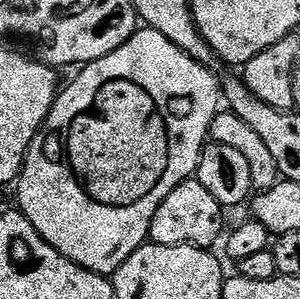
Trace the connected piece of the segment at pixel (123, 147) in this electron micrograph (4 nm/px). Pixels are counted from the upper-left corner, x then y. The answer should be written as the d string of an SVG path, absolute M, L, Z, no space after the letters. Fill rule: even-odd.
M143 27L128 39L115 53L107 53L107 57L99 57L99 61L86 63L81 71L73 79L69 88L62 90L53 102L45 123L41 126L37 136L33 138L33 144L29 146L29 152L25 154L25 164L21 166L21 174L16 180L17 203L21 214L35 225L35 229L55 250L63 257L67 257L75 265L79 265L85 271L94 271L97 275L111 277L149 239L151 221L155 217L155 209L163 205L170 193L181 183L194 178L197 174L201 150L207 145L211 121L215 119L223 107L223 83L213 75L205 75L206 64L192 59L187 53L183 53L163 33Z

